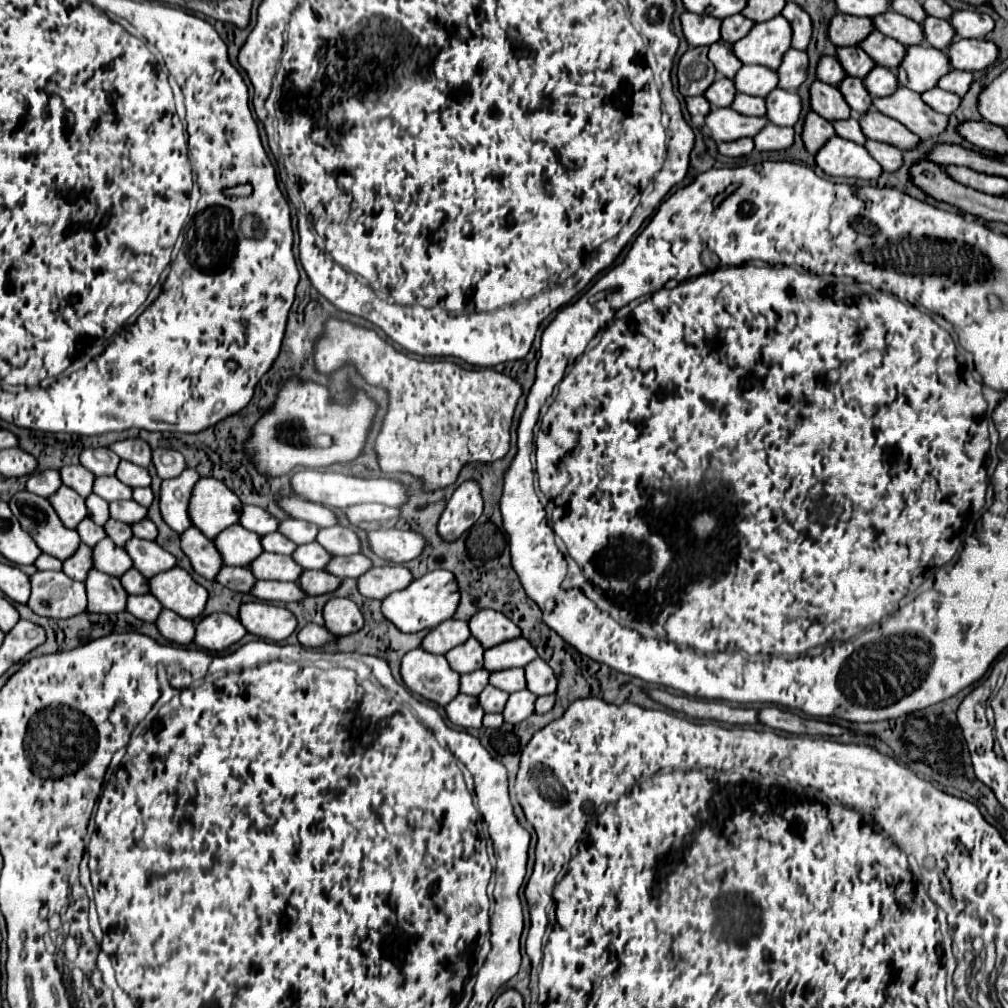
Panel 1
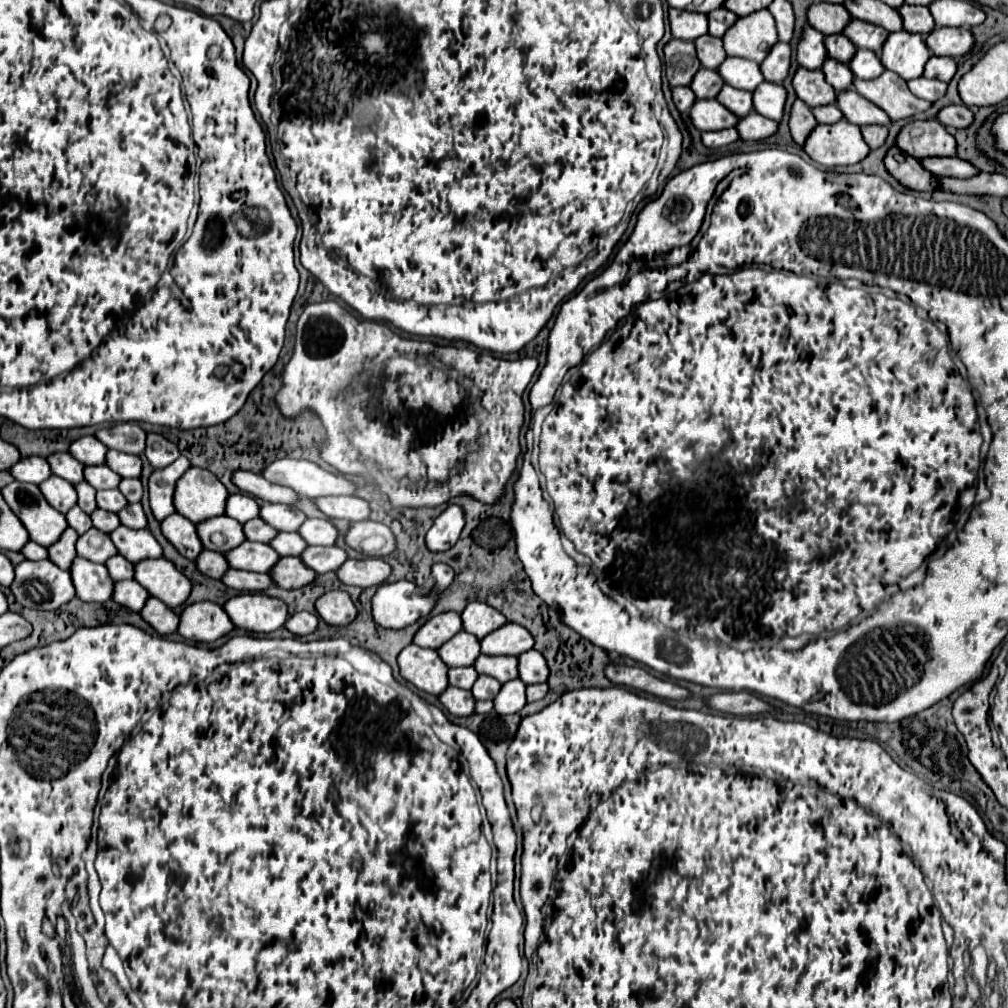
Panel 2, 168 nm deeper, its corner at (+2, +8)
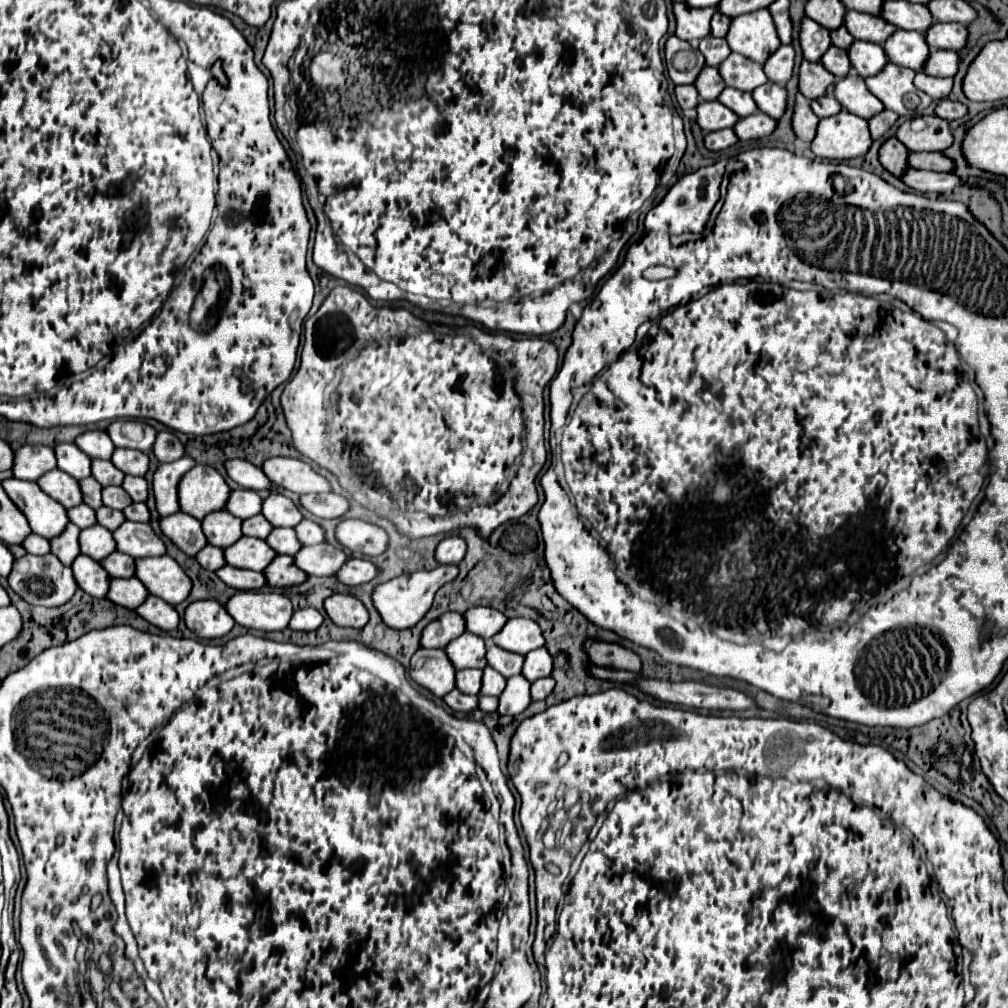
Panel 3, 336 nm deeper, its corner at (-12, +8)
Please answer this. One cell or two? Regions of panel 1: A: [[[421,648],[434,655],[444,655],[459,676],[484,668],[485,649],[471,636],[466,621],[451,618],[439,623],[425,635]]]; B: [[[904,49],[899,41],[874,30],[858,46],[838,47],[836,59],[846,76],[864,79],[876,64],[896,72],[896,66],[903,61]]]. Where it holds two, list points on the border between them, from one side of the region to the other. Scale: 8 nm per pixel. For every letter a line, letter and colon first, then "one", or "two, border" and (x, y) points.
A: two, border (470, 636), (451, 648), (445, 655)
B: two, border (858, 45), (867, 55), (875, 64)

